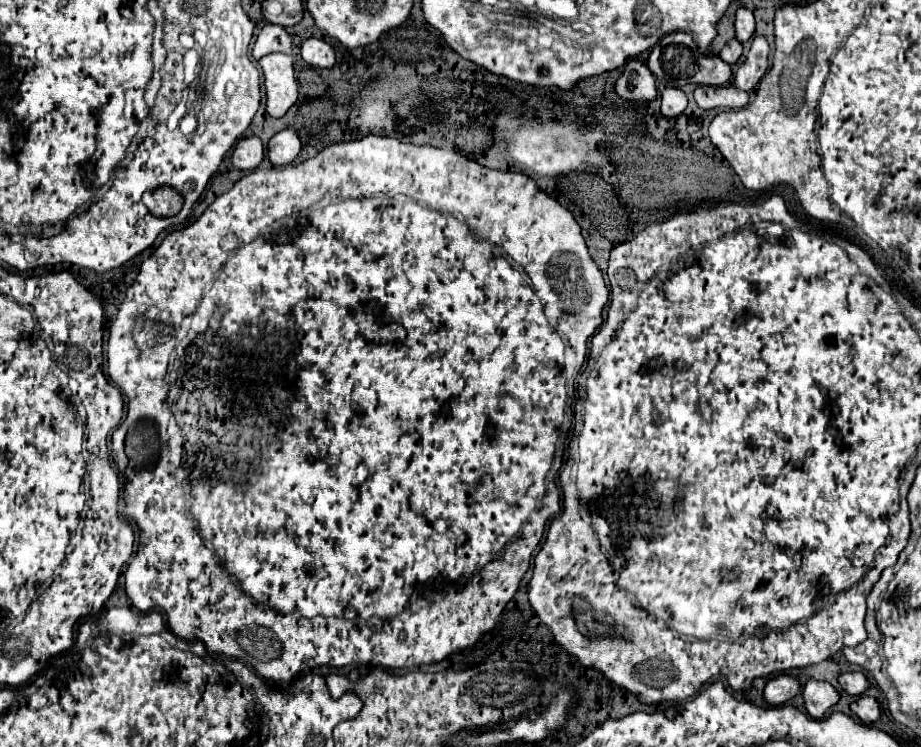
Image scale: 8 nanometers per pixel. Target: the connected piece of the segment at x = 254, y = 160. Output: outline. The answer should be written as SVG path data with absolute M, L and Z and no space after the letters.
M259 136L241 138L233 150L233 164L241 170L253 170L263 160L263 142Z

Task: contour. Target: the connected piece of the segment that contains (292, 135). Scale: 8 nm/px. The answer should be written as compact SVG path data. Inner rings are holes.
M285 128L269 140L267 148L269 148L271 164L273 166L283 166L283 164L293 162L297 158L297 154L301 152L301 138L295 130Z

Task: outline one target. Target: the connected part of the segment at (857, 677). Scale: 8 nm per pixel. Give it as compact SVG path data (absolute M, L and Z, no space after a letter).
M847 672L839 676L839 684L851 696L861 696L869 688L869 680L863 672Z

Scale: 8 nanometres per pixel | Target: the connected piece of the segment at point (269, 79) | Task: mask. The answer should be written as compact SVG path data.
M267 54L259 60L259 66L265 76L267 112L273 118L281 118L297 102L293 58L287 54Z

